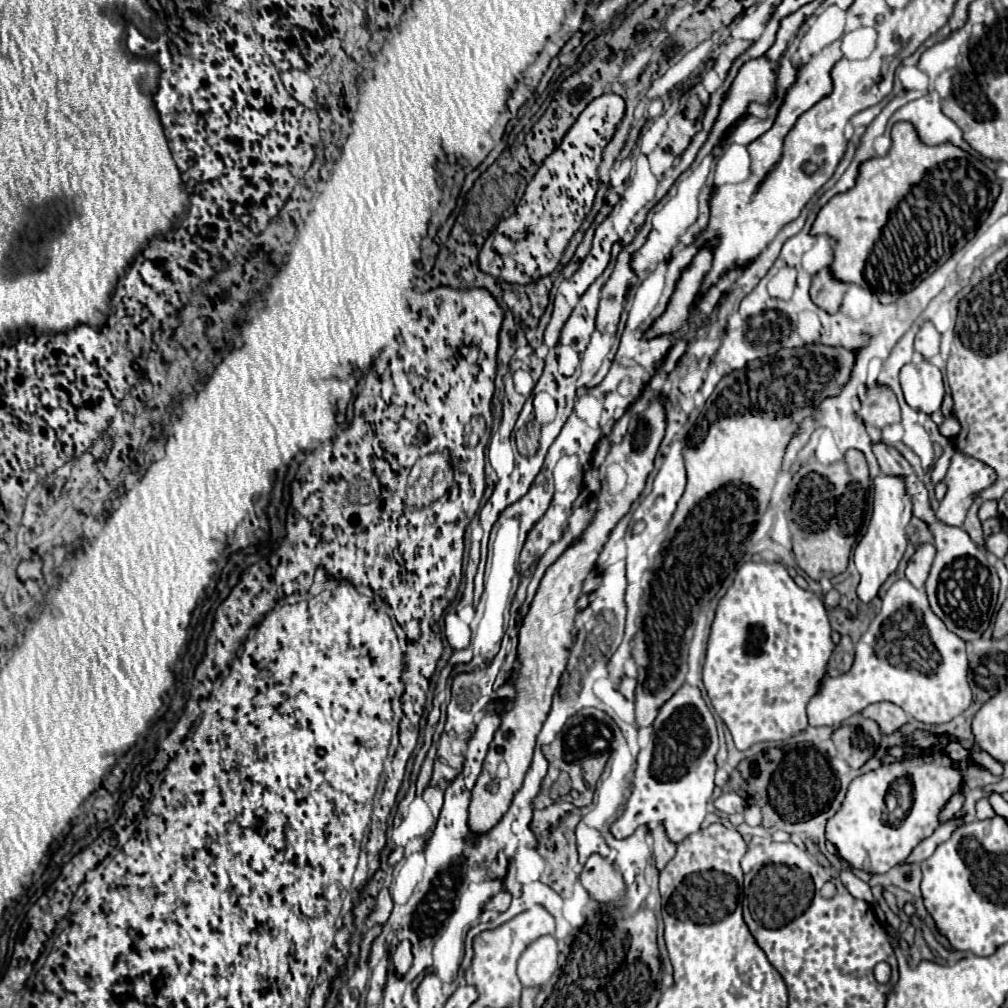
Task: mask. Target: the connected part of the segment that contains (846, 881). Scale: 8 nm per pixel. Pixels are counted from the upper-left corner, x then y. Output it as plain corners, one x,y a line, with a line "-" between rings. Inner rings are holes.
841,871
841,881
853,897
857,897
861,901
867,901
867,903
873,903
871,887
865,881
861,881
857,875
853,875
851,871

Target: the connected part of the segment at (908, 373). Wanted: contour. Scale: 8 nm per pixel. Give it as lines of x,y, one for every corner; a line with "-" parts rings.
921,359
917,363
907,363
901,369
901,387
911,409
923,411
927,415
941,409
945,385
941,371
929,361

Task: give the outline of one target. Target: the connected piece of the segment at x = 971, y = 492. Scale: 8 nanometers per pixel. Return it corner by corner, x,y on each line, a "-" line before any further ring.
957,451
943,481
947,483
947,495
935,511
935,517
945,525
961,527
969,505
977,499
975,493
989,487
995,481
995,473
985,463

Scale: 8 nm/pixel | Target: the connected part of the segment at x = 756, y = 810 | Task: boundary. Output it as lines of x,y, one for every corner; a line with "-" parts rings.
756,805
748,806
744,813
744,820
749,826
759,825
762,820
760,808

